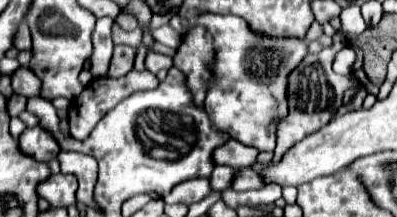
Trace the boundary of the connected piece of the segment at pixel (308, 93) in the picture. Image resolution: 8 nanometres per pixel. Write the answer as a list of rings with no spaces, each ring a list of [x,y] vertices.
[[[336,34],[332,38],[332,46],[324,48],[318,54],[306,54],[304,60],[292,70],[292,76],[288,76],[288,116],[284,120],[280,120],[278,128],[276,128],[276,136],[278,136],[278,146],[274,150],[273,159],[269,165],[276,164],[284,152],[288,148],[292,148],[292,144],[300,142],[302,138],[306,138],[312,132],[318,132],[324,124],[328,124],[336,112],[336,108],[342,106],[342,96],[344,90],[352,88],[356,84],[356,78],[352,76],[338,76],[332,70],[332,62],[338,54],[340,48],[344,48],[344,36]]]

